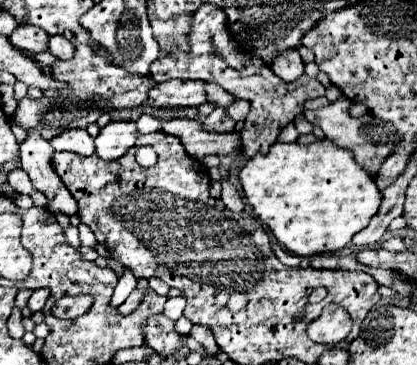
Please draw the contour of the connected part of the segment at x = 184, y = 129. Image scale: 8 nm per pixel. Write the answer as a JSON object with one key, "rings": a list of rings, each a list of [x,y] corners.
{"rings":[[[188,118],[164,120],[162,130],[166,134],[176,136],[182,142],[182,146],[186,148],[186,152],[196,160],[202,160],[208,154],[230,156],[230,154],[238,152],[240,138],[236,132],[232,132],[232,134],[208,134],[208,132],[200,130],[198,120],[188,120]]]}

